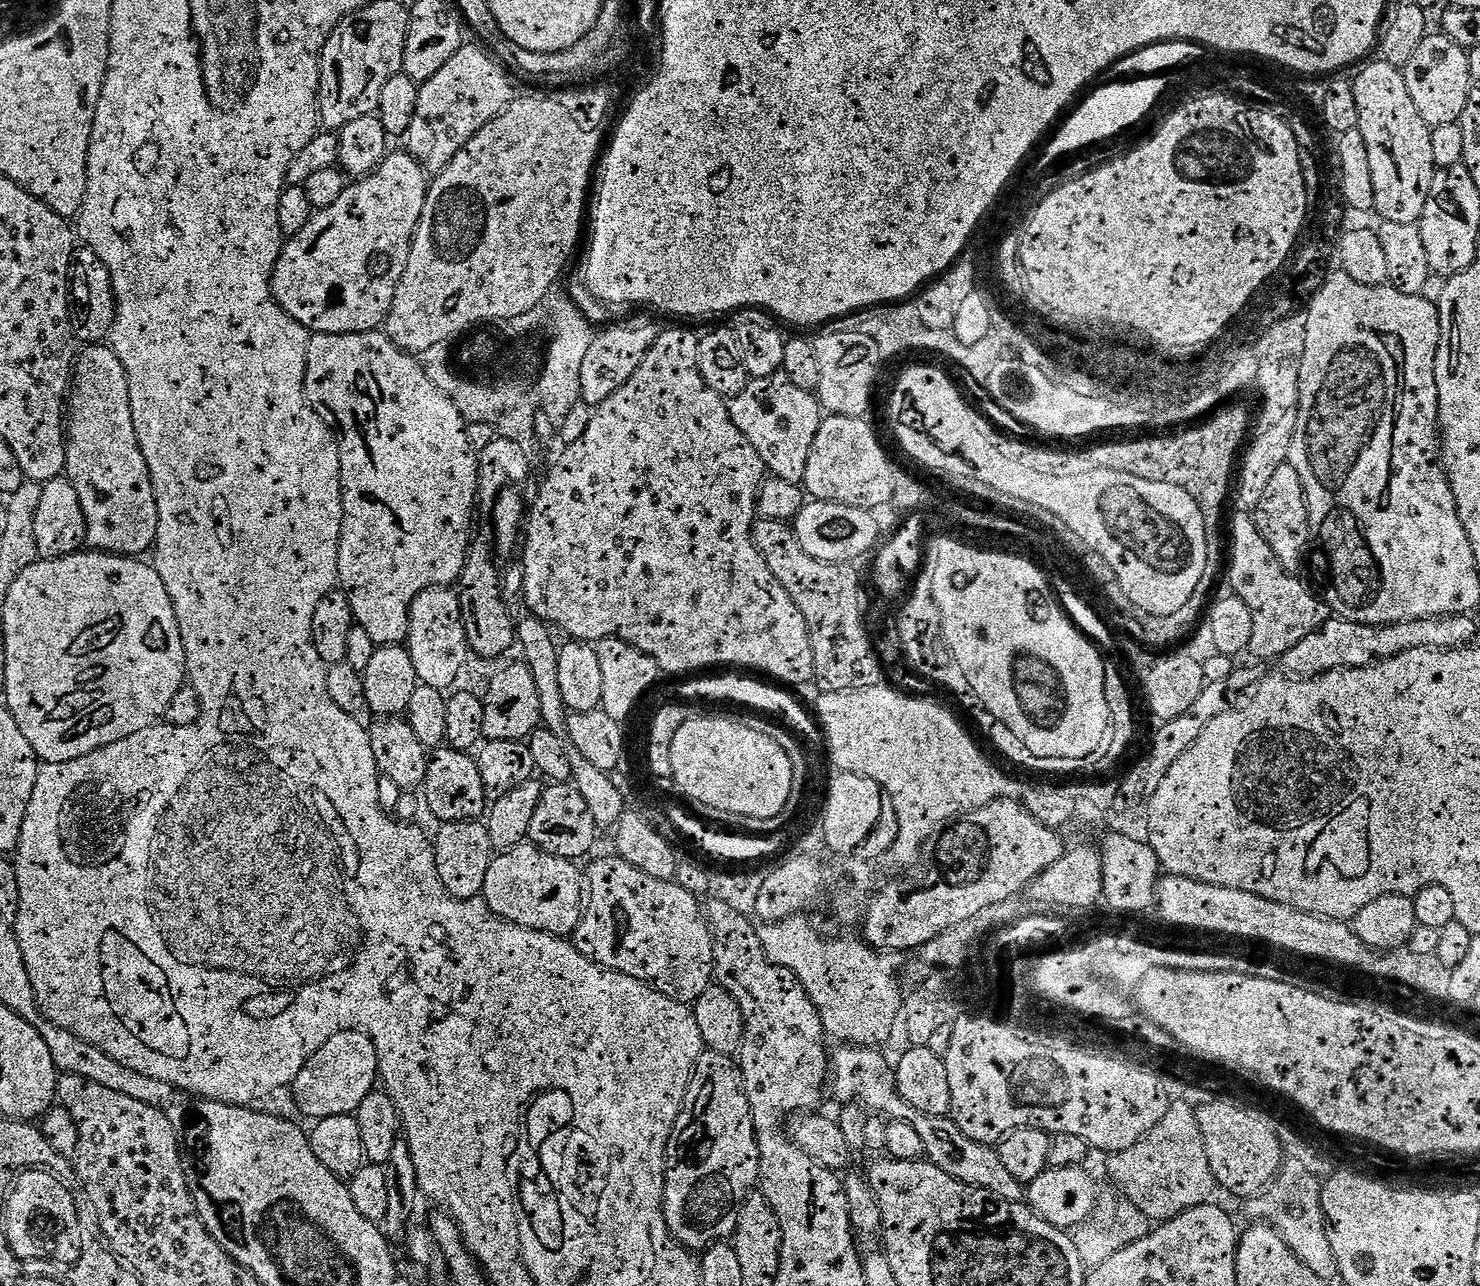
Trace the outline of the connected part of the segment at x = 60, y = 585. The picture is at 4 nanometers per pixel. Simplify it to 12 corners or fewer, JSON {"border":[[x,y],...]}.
{"border":[[140,558],[37,559],[3,703],[44,764],[161,719],[185,679]]}

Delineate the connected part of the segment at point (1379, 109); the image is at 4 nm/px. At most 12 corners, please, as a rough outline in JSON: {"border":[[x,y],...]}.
{"border":[[1403,71],[1354,77],[1359,127],[1384,132],[1374,212],[1414,224],[1438,171]]}

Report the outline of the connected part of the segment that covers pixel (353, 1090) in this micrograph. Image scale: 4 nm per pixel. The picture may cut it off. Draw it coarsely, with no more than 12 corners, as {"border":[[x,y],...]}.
{"border":[[339,1032],[290,1085],[318,1121],[355,1113],[377,1084],[376,1047]]}

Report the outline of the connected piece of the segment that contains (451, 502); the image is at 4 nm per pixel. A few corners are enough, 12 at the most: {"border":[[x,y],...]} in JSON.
{"border":[[383,331],[313,335],[338,584],[377,646],[457,583],[480,466]]}

